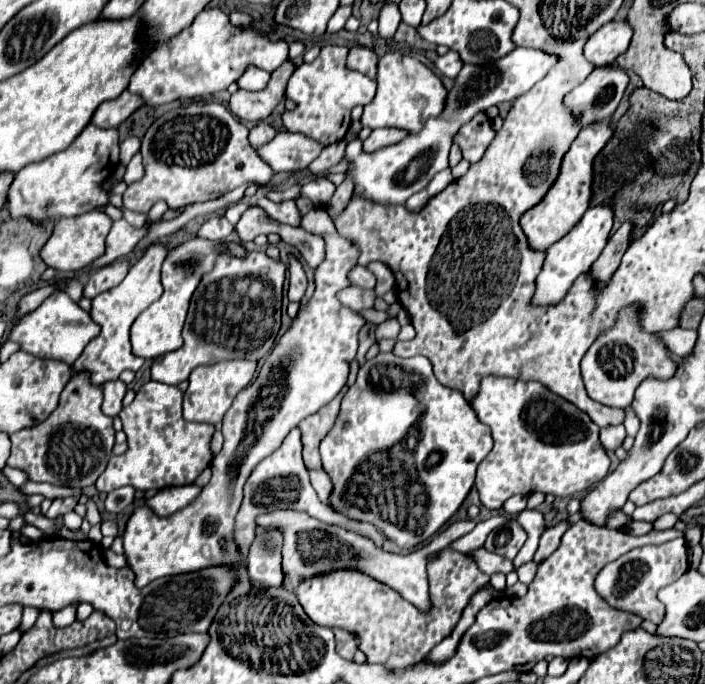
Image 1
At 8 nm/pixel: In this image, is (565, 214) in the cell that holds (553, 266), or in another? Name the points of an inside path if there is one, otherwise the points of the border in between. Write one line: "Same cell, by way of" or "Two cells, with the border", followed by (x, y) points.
Two cells, with the border (545, 252), (555, 242), (566, 236), (579, 223), (579, 220), (583, 218), (584, 213), (590, 207)

